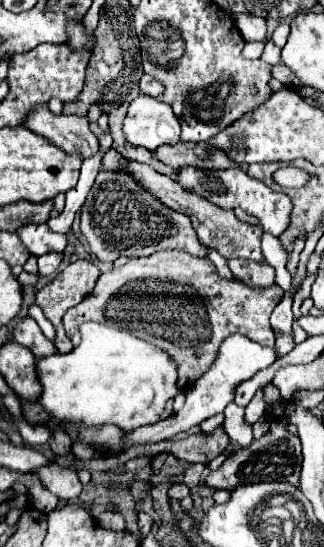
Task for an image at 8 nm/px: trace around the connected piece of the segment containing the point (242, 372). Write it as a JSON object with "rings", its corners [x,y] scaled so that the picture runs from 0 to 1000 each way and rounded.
{"rings":[[[735,609],[722,612],[704,612],[679,638],[673,638],[673,653],[667,660],[648,667],[648,675],[605,697],[593,700],[580,711],[574,711],[574,737],[568,744],[556,748],[556,755],[537,755],[531,762],[494,770],[494,773],[475,773],[475,777],[451,777],[451,781],[426,781],[414,784],[389,806],[395,806],[395,817],[401,814],[420,814],[420,810],[488,810],[488,806],[506,806],[506,803],[525,803],[562,788],[580,788],[586,781],[599,777],[617,777],[630,766],[642,762],[660,762],[673,755],[685,755],[698,748],[704,737],[722,733],[722,718],[728,718],[728,707],[765,693],[778,693],[796,678],[833,671],[852,656],[852,638],[846,634],[809,634]]]}

